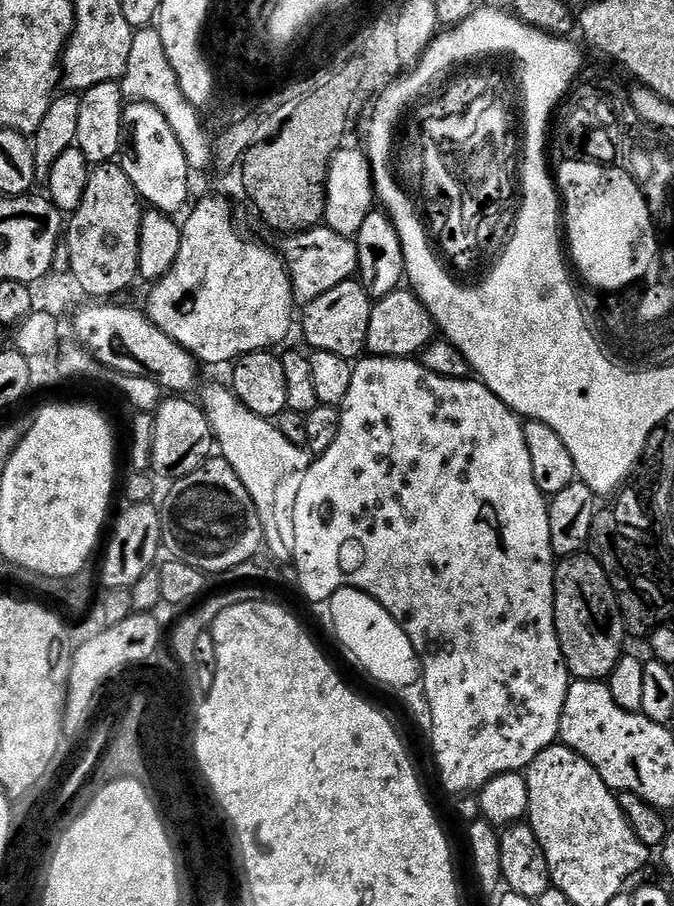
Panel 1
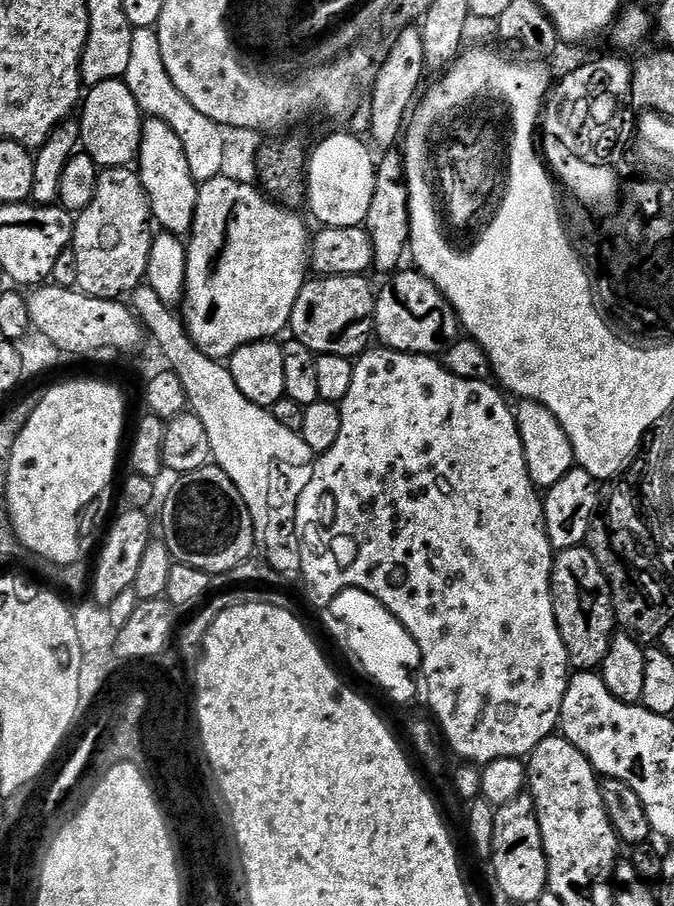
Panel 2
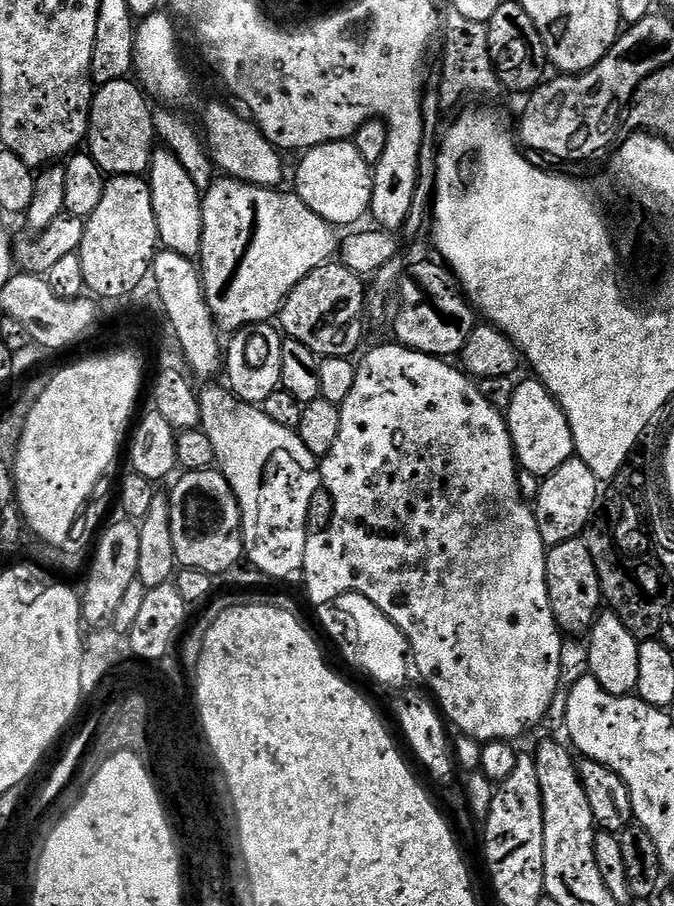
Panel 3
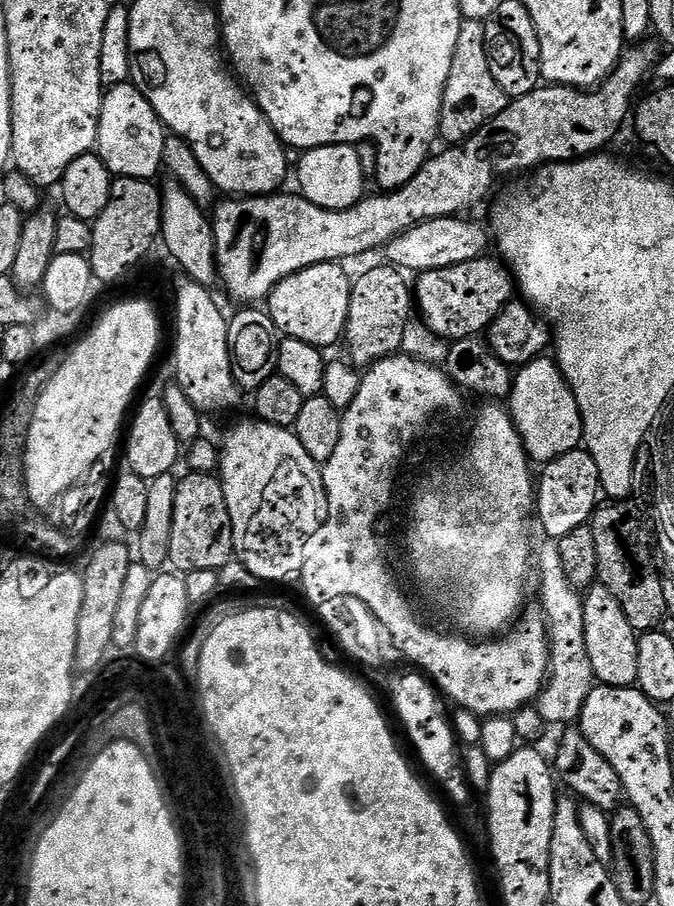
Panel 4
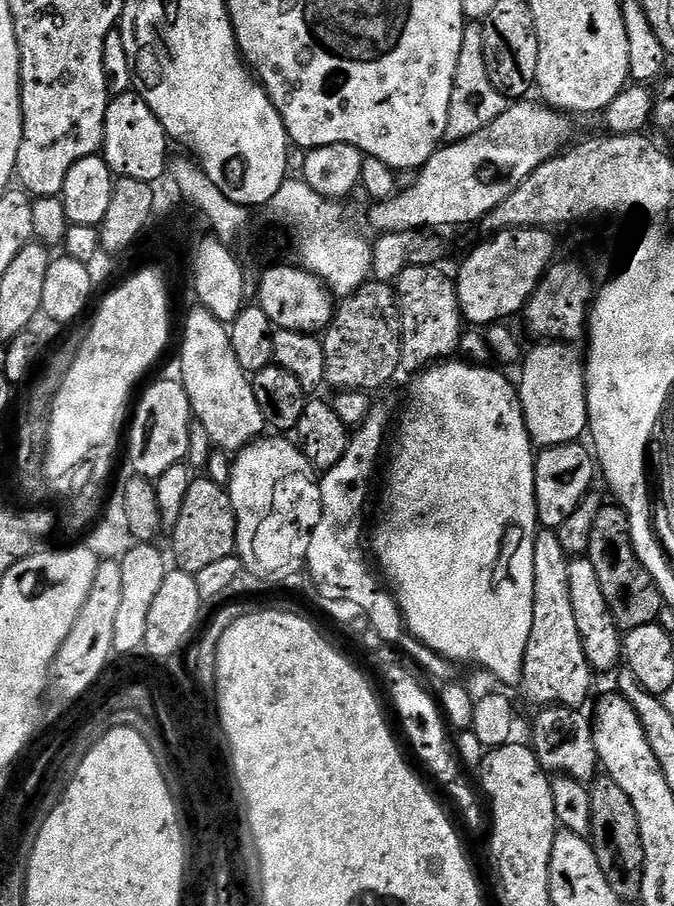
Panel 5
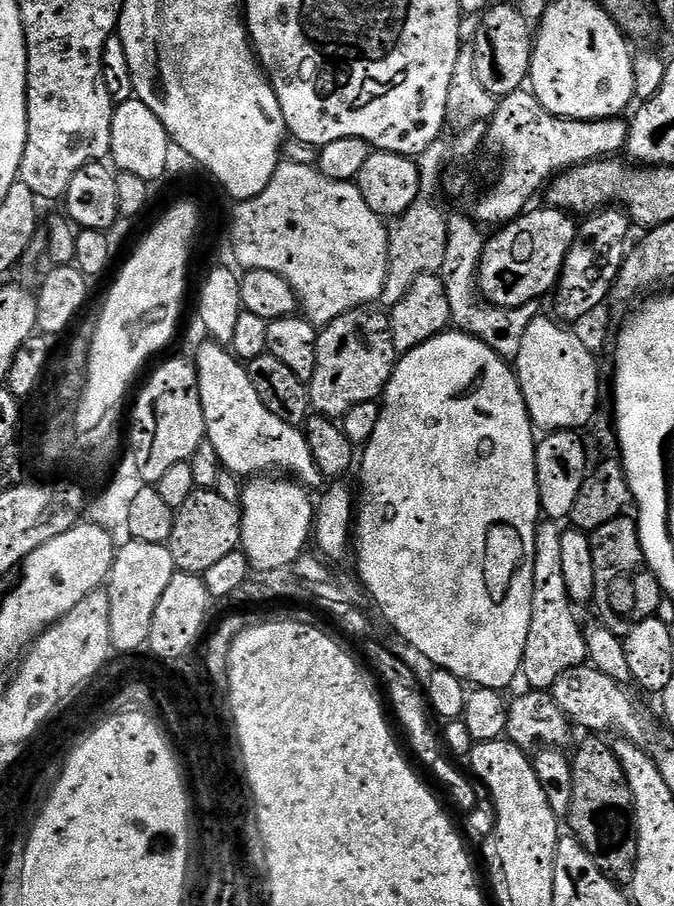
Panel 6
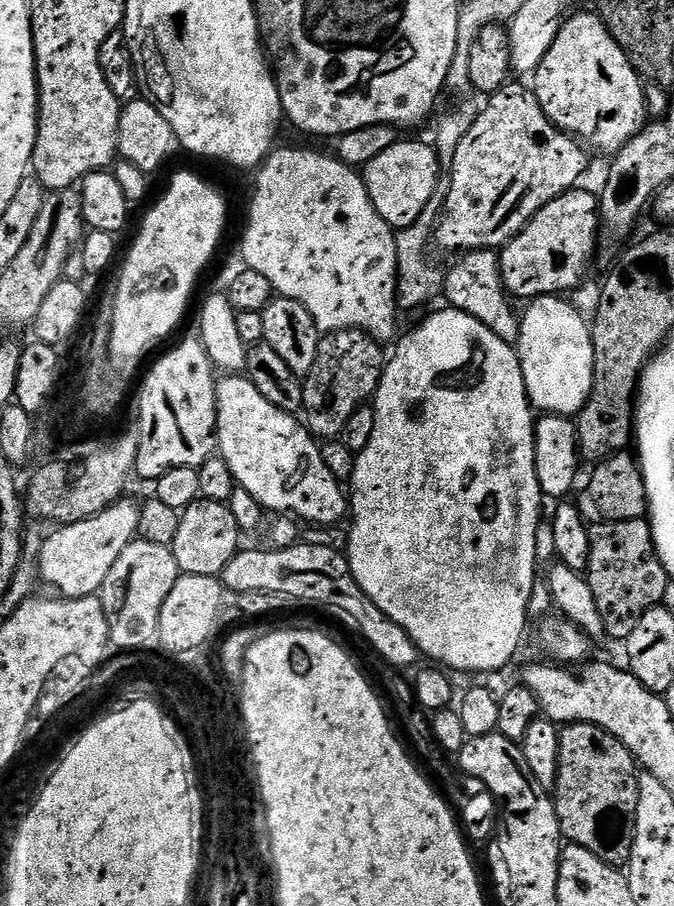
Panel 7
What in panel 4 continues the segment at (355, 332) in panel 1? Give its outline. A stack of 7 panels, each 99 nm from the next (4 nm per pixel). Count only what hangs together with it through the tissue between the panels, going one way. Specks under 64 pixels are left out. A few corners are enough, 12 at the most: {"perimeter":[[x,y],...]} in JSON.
{"perimeter":[[311,264],[276,283],[266,311],[281,337],[341,343],[353,277]]}

